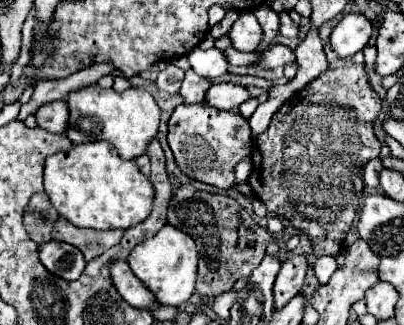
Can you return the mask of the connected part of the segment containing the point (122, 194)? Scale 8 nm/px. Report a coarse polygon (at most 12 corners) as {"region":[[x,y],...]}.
{"region":[[109,142],[45,160],[45,192],[79,228],[127,230],[155,190]]}

